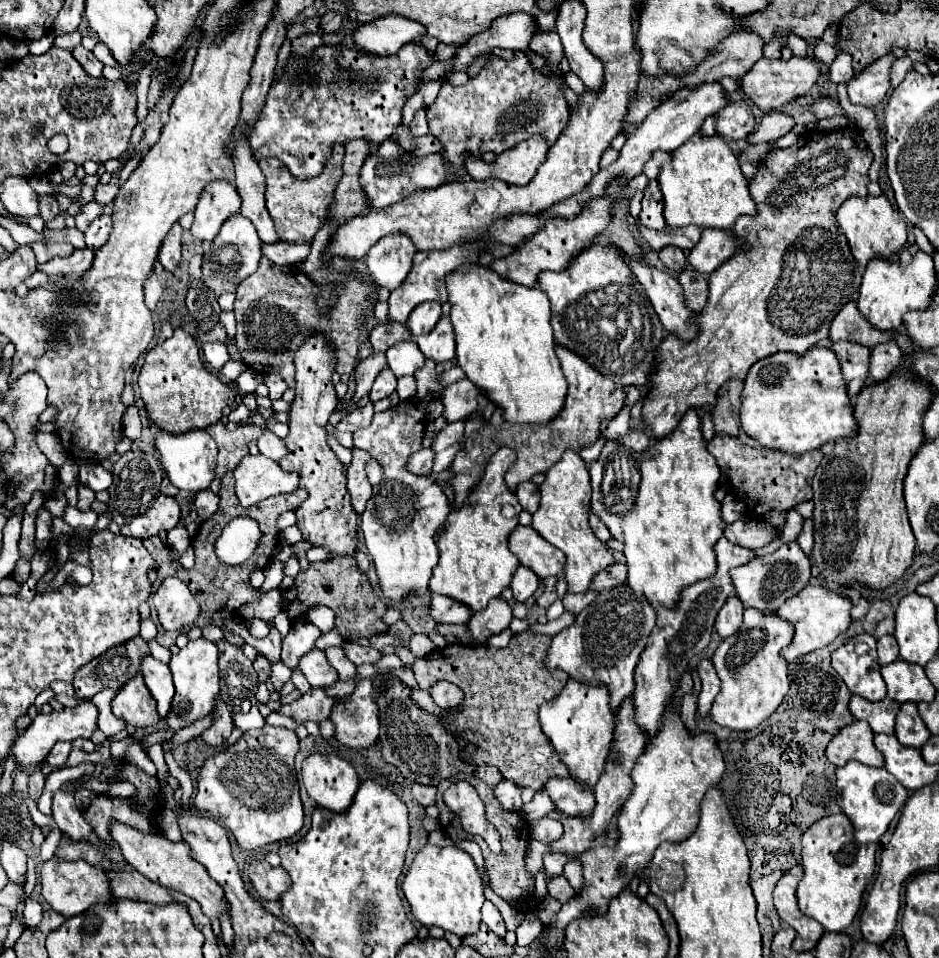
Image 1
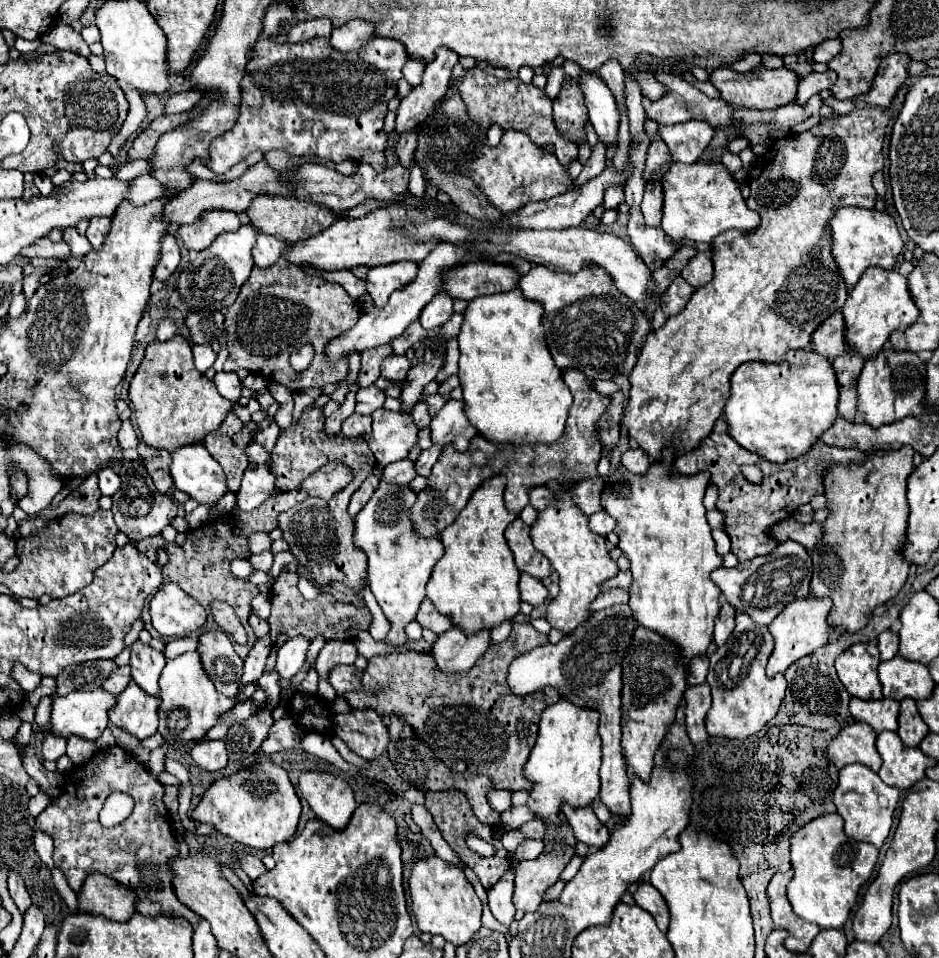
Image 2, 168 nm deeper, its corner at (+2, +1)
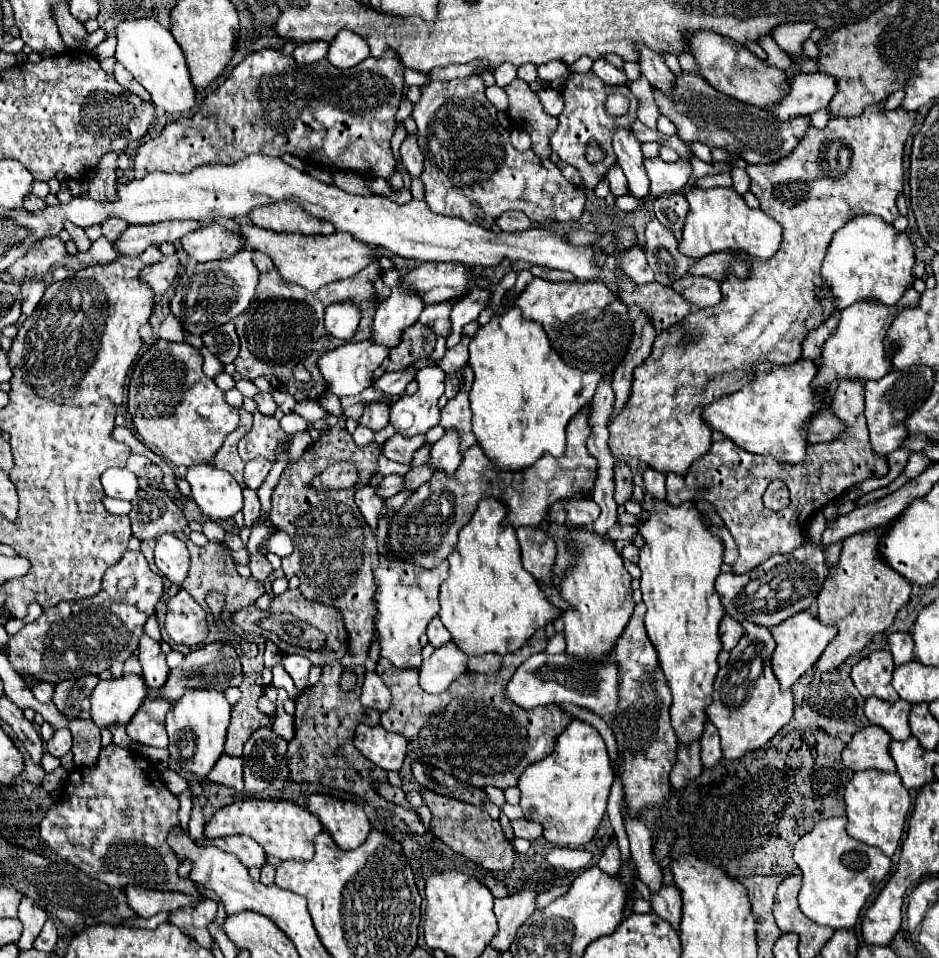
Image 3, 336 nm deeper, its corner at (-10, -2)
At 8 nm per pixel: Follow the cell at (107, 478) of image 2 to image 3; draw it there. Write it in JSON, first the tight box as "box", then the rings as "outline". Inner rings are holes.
{"box":[102,468,138,500],"outline":[[[110,468],[102,474],[102,486],[110,498],[132,500],[138,492],[138,478],[128,468]]]}

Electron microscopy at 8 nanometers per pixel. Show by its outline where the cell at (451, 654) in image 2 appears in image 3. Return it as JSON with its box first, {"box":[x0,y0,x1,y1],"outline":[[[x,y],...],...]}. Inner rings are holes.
{"box":[420,642,468,694],"outline":[[[448,642],[434,650],[434,654],[420,666],[420,688],[428,694],[444,692],[466,670],[468,656]]]}

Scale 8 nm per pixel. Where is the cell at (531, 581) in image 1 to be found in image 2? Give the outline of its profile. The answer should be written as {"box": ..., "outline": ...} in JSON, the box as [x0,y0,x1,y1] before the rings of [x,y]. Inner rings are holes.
{"box":[518,573,548,605],"outline":[[[522,573],[518,587],[520,587],[520,599],[530,605],[540,605],[548,597],[546,587],[538,579],[528,577],[528,573]]]}

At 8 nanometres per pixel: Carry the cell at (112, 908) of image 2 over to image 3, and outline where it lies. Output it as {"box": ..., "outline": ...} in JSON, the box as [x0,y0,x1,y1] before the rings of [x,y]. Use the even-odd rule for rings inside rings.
{"box":[126,886,206,918],"outline":[[[128,886],[126,888],[128,894],[128,904],[130,908],[142,916],[142,918],[150,918],[158,912],[172,912],[178,908],[184,908],[188,904],[194,904],[198,900],[204,900],[206,896],[194,898],[182,892],[160,892],[160,890],[148,890],[148,888],[136,888],[136,886]]]}

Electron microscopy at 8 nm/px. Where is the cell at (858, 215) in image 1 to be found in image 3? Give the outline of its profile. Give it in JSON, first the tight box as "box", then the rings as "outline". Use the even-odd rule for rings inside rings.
{"box":[822,214,914,312],"outline":[[[868,214],[856,216],[834,234],[822,264],[822,280],[824,286],[832,292],[838,312],[860,300],[894,306],[906,288],[914,284],[912,268],[914,246],[910,238],[906,234],[900,234],[892,224],[886,224],[880,216]]]}

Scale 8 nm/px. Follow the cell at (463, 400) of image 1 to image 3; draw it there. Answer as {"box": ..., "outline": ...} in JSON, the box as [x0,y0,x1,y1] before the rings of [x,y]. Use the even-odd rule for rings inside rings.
{"box":[426,430,462,474],"outline":[[[446,430],[444,438],[432,444],[426,464],[432,464],[436,472],[450,472],[450,474],[456,472],[458,464],[462,462],[458,446],[460,446],[460,436],[454,430]]]}

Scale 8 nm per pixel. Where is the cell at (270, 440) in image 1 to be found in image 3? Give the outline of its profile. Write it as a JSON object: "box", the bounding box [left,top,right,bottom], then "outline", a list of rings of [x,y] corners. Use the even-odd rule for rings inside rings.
{"box":[244,458,272,490],"outline":[[[256,458],[256,460],[246,462],[246,468],[244,468],[244,484],[246,484],[246,488],[258,490],[270,468],[272,468],[272,462],[268,462],[266,458]]]}

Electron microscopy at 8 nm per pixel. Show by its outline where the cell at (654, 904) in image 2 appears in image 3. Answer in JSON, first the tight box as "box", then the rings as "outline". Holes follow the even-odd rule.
{"box":[652,886,682,930],"outline":[[[662,886],[660,892],[652,894],[652,912],[664,918],[674,930],[680,928],[682,920],[682,894],[676,886]]]}

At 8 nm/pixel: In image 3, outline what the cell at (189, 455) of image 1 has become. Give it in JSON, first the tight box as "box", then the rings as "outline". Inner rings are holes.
{"box":[186,464,242,520],"outline":[[[200,464],[188,468],[186,480],[192,486],[194,502],[210,520],[228,520],[242,510],[242,486],[232,474],[210,464]]]}

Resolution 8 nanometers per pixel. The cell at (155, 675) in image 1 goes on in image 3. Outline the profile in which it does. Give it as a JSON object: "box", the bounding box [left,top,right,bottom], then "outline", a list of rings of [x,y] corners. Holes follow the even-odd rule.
{"box":[138,632,168,690],"outline":[[[146,632],[140,638],[138,644],[138,658],[142,664],[142,674],[146,678],[146,684],[150,690],[160,690],[168,678],[168,664],[166,664],[166,656],[160,650],[160,642],[152,640]]]}

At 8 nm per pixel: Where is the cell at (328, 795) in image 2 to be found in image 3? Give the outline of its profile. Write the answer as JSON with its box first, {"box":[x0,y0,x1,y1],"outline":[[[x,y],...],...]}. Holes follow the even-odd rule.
{"box":[306,794,372,850],"outline":[[[312,794],[306,806],[314,816],[318,816],[326,832],[342,850],[358,848],[372,830],[362,806],[354,802],[342,802],[332,796]]]}

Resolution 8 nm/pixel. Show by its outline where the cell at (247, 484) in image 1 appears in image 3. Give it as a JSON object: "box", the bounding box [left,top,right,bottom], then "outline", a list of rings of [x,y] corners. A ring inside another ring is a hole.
{"box":[244,488,260,526],"outline":[[[244,488],[244,526],[252,526],[256,522],[256,518],[260,516],[260,500],[256,490],[248,490]]]}

